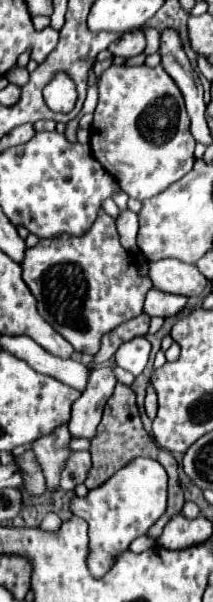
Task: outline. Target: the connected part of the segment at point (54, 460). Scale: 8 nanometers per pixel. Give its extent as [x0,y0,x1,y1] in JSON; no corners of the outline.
[33,427,71,491]

